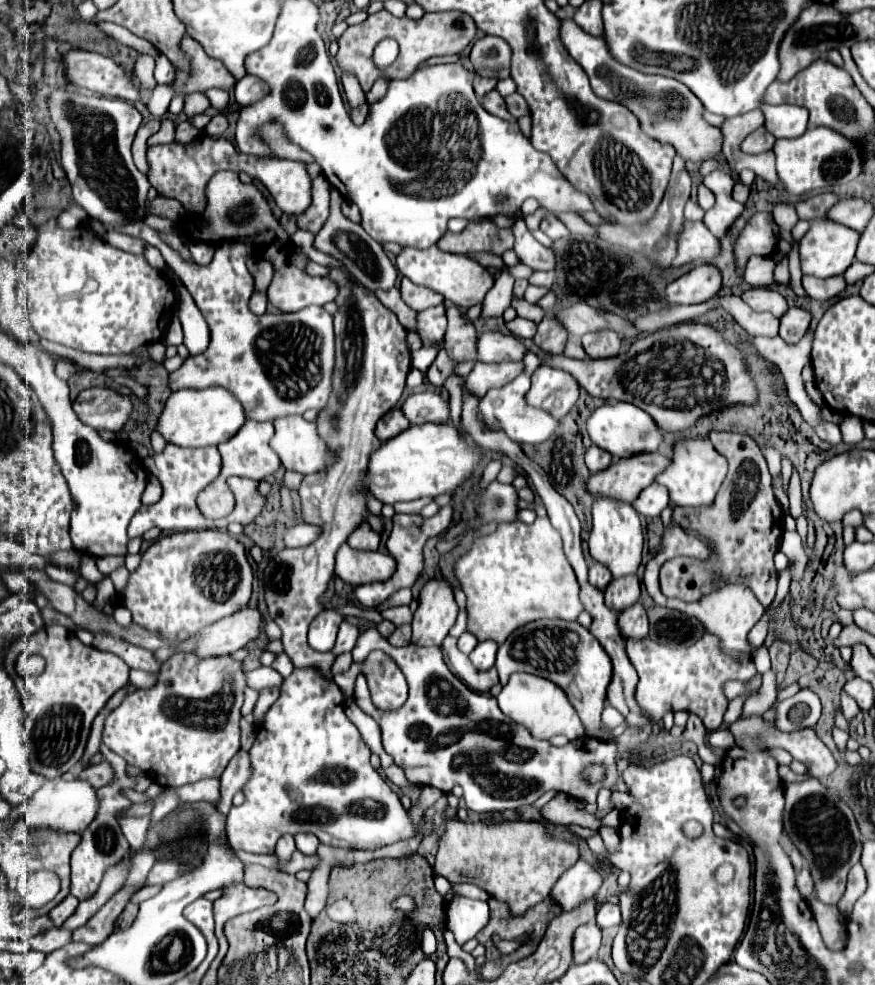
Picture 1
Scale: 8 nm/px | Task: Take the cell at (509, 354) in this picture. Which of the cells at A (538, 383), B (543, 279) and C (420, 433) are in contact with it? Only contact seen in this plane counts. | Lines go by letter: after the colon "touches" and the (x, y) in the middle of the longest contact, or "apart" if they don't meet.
A: apart
B: apart
C: apart

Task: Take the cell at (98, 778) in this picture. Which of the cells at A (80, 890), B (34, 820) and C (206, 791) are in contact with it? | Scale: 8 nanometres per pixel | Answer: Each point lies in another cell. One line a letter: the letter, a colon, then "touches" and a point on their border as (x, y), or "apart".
A: touches (114, 772)
B: touches (87, 781)
C: apart

